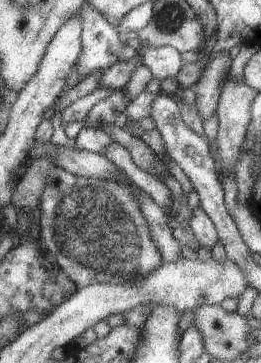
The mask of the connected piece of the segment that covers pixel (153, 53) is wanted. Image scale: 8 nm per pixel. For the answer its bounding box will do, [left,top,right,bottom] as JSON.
[136,46,184,80]

